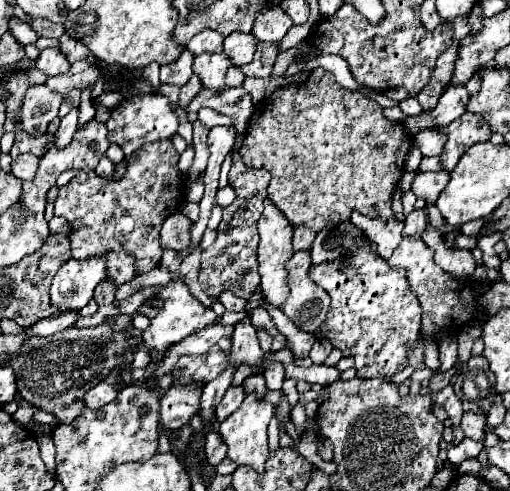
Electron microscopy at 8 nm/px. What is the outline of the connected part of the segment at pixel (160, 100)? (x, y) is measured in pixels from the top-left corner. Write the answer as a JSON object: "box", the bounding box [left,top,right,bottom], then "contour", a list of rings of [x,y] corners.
{"box":[107,94,179,158],"contour":[[[147,94],[147,96],[133,96],[123,100],[119,106],[115,106],[111,110],[111,118],[107,120],[107,130],[109,130],[109,140],[117,146],[121,146],[121,150],[125,152],[125,158],[129,158],[133,154],[133,150],[137,150],[143,144],[149,142],[159,142],[159,140],[167,140],[177,132],[179,126],[179,118],[177,114],[171,110],[169,98],[161,96],[161,94]]]}

